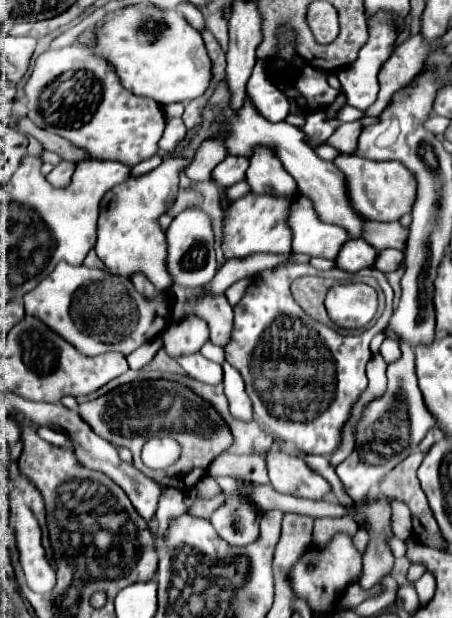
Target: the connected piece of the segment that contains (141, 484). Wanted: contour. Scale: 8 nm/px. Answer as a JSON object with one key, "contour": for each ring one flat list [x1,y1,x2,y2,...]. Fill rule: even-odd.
{"contour":[[19,402,17,406,17,412,21,414,21,418,25,418,27,422,35,424,35,426,47,426,47,428,53,428,53,430,59,430,59,432,65,432,67,438,69,438,69,444,73,446,75,450,75,456,77,460,89,468,89,470,99,470,103,474,107,474,117,486,121,486,129,500,133,502,133,506,139,510,139,514,149,520,155,510,157,510,157,498,159,498,159,484,149,480,145,474,141,474,135,466,123,462,119,456,117,456,117,450,107,442,103,440,101,436,97,436,89,424,85,424,85,420,81,420,81,416,69,408,65,408,63,404,47,404,47,402]]}

